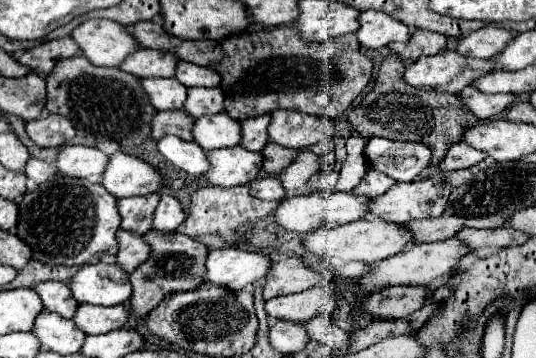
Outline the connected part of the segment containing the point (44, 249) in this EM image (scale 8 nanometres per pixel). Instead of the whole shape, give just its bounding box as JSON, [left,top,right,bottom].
[16,179,120,265]

